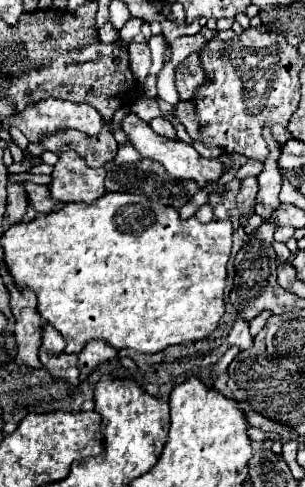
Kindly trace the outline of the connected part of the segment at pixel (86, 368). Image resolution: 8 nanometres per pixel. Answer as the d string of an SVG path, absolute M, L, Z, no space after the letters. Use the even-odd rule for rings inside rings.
M90 339L86 347L78 355L80 365L80 381L84 381L100 363L112 361L116 357L116 349L102 339Z

